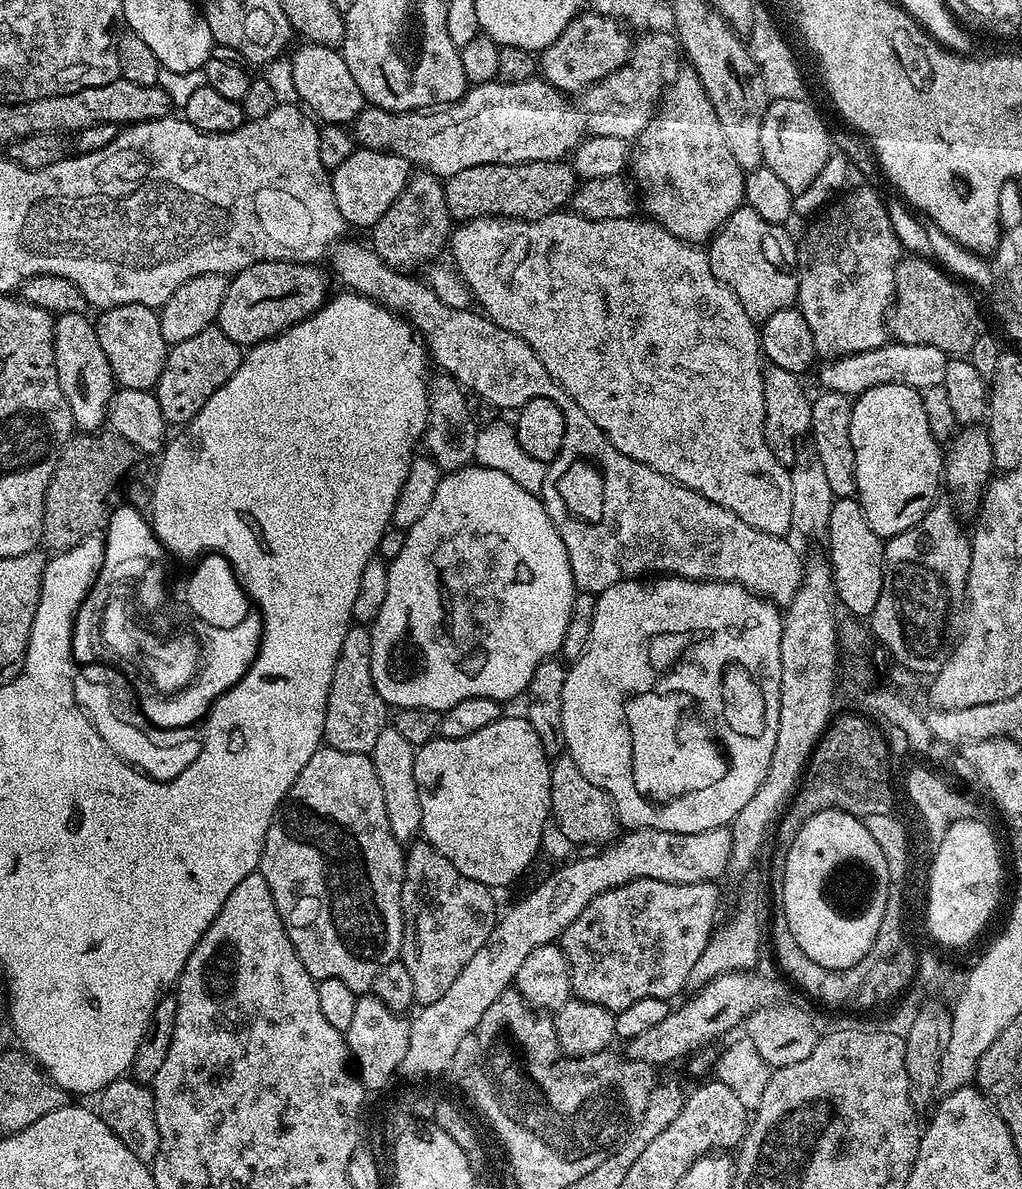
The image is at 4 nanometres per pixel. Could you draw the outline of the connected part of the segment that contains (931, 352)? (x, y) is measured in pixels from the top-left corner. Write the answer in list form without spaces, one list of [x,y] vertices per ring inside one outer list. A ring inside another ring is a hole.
[[[889,342],[874,350],[856,352],[853,356],[844,356],[839,360],[825,363],[820,372],[823,387],[830,392],[841,392],[843,396],[855,398],[868,388],[879,384],[901,384],[911,388],[929,388],[944,383],[948,353],[938,350],[938,346],[921,344],[902,344]]]

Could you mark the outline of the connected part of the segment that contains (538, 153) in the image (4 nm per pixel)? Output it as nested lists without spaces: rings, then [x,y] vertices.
[[[547,80],[477,84],[464,97],[439,110],[387,112],[365,106],[350,131],[362,148],[392,152],[437,178],[487,164],[525,164],[535,160],[564,160],[582,139],[582,120]]]

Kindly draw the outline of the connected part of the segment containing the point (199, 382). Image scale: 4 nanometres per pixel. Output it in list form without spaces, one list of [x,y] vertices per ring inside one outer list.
[[[209,326],[202,334],[194,334],[194,338],[186,338],[186,342],[178,342],[168,349],[166,366],[162,370],[162,378],[158,378],[154,389],[158,398],[158,406],[162,406],[162,414],[169,425],[187,425],[206,406],[210,394],[218,390],[238,370],[242,359],[241,345],[236,344],[218,326]]]

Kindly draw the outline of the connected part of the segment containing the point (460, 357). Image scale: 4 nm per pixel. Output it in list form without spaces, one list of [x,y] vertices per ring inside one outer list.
[[[341,239],[330,252],[332,268],[337,278],[345,284],[343,287],[407,320],[418,333],[427,355],[436,359],[440,367],[437,369],[443,370],[468,392],[476,392],[493,409],[516,410],[534,398],[550,398],[558,410],[562,410],[562,450],[558,462],[548,464],[542,499],[544,509],[550,514],[566,546],[577,589],[599,594],[623,580],[640,578],[645,574],[671,574],[686,580],[729,580],[732,584],[749,588],[777,606],[787,606],[791,602],[804,577],[804,560],[799,550],[791,544],[791,539],[754,530],[754,526],[746,526],[738,514],[710,502],[701,492],[690,490],[677,480],[658,474],[658,470],[634,458],[626,458],[626,454],[614,447],[610,438],[606,438],[606,434],[594,426],[594,422],[590,422],[590,414],[586,414],[586,410],[582,410],[582,406],[571,400],[556,385],[554,378],[550,378],[546,366],[542,366],[538,354],[534,354],[526,341],[513,332],[502,330],[479,311],[472,312],[471,307],[446,306],[446,302],[434,294],[431,283],[424,281],[423,284],[415,280],[415,275],[386,266],[386,262],[382,262],[382,258],[367,243],[359,244],[356,240],[348,239]]]

